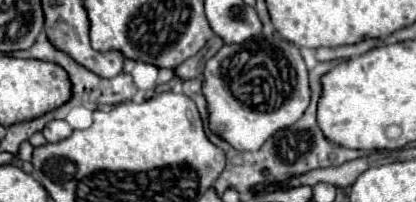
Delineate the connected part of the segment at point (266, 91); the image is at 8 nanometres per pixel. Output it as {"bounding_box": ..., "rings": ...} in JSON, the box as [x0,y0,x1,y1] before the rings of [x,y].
{"bounding_box":[203,34,311,152],"rings":[[[273,34],[271,38],[249,38],[243,44],[225,44],[213,58],[209,58],[203,68],[203,96],[207,102],[211,132],[217,134],[221,140],[229,142],[235,150],[247,152],[259,150],[259,146],[263,146],[263,142],[271,134],[275,134],[275,130],[295,124],[303,116],[311,92],[307,68],[299,48],[281,38],[279,34]]]}

